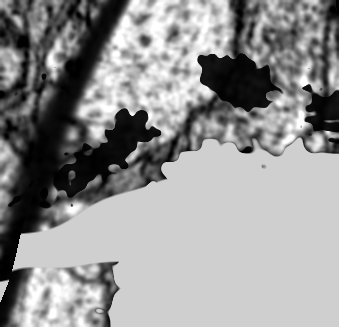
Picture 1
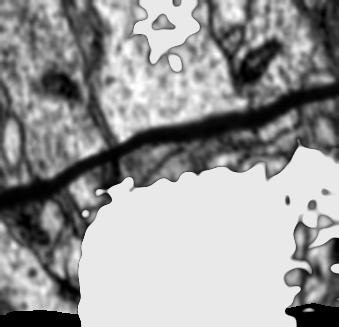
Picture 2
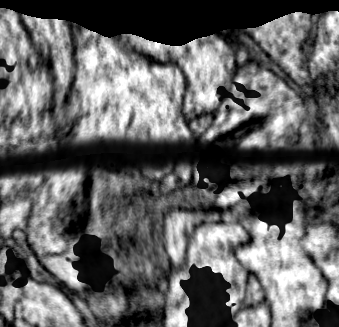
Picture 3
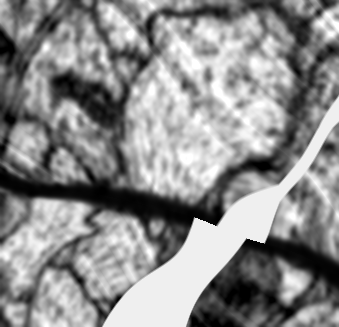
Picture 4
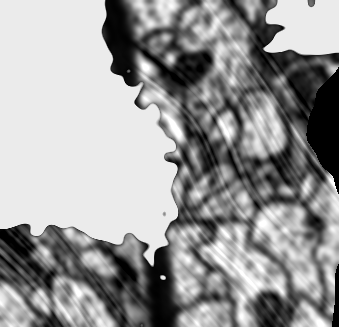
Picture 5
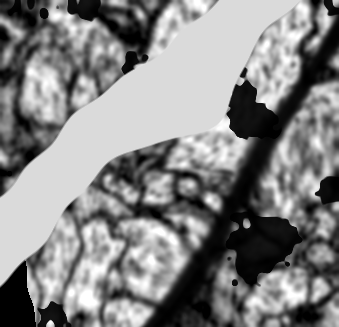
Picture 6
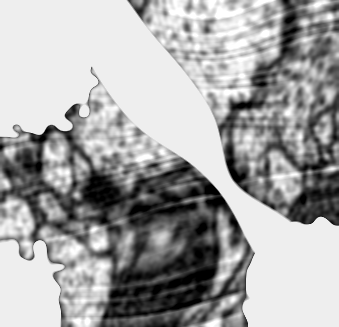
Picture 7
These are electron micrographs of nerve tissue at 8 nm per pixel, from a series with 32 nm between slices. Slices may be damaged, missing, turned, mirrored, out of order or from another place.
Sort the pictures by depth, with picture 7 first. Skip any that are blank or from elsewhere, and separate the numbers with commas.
7, 1, 4, 3, 2, 6, 5

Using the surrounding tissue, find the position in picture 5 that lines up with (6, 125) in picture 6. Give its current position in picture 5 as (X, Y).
(298, 154)

